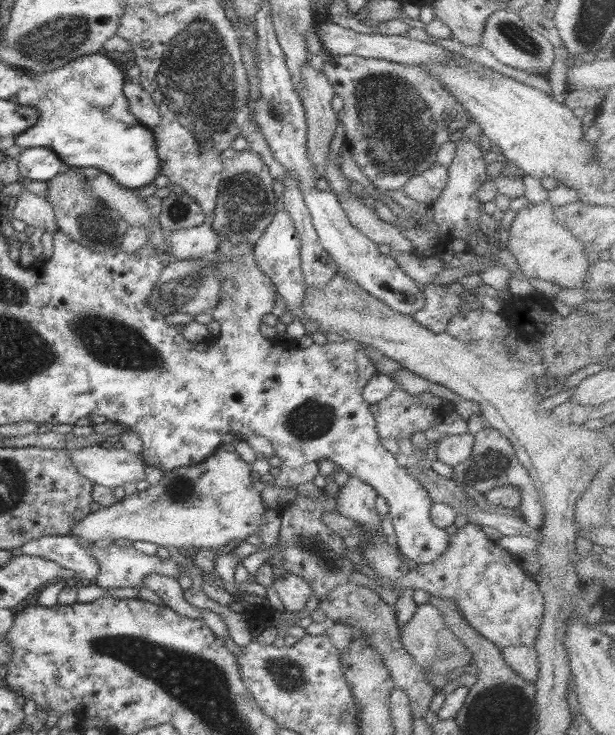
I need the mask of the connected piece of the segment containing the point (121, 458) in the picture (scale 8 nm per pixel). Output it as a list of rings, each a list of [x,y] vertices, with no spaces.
[[[101,445],[65,448],[73,467],[93,485],[113,489],[125,482],[136,483],[145,479],[145,461],[140,453],[126,449],[105,449]]]

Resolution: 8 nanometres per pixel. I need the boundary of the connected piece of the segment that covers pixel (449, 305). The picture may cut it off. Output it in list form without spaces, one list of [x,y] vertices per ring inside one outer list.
[[[457,281],[443,285],[431,282],[421,286],[423,306],[410,317],[430,332],[444,332],[449,320],[459,311],[463,289]]]

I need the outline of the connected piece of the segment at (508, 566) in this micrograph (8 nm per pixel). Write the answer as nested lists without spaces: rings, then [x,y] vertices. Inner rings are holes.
[[[466,523],[448,537],[449,546],[437,560],[433,560],[431,564],[412,565],[405,575],[397,578],[395,587],[423,590],[425,593],[437,595],[439,599],[453,601],[466,624],[499,649],[511,645],[534,648],[535,636],[538,634],[543,614],[543,595],[539,591],[537,581],[521,570],[516,557],[499,548],[494,541],[487,539],[477,524]]]

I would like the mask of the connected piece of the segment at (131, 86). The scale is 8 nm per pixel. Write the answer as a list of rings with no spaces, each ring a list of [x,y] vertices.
[[[124,82],[122,86],[123,96],[127,99],[129,112],[140,125],[152,129],[161,121],[159,108],[151,100],[151,97],[138,84]]]

